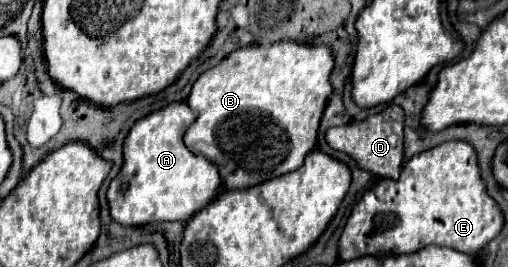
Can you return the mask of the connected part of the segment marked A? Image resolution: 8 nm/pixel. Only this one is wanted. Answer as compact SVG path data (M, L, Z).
M186 102L168 104L140 118L124 138L124 164L106 190L110 216L122 226L144 226L150 222L186 222L218 194L222 180L218 168L204 156L192 154L182 138L194 122Z

